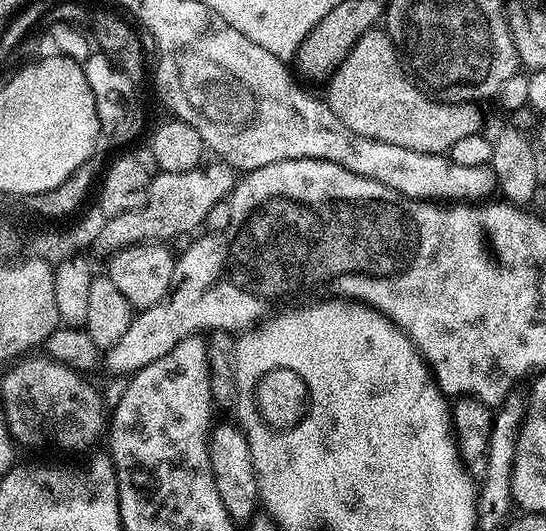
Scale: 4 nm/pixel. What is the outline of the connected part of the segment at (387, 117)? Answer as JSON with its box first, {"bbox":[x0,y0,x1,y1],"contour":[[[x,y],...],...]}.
{"bbox":[327,30,482,154],"contour":[[[371,30],[359,38],[327,81],[327,103],[339,123],[356,136],[430,154],[448,153],[459,138],[471,138],[471,134],[482,131],[476,103],[451,104],[430,98],[410,79],[403,64],[401,69],[400,63],[399,49],[384,31]]]}

